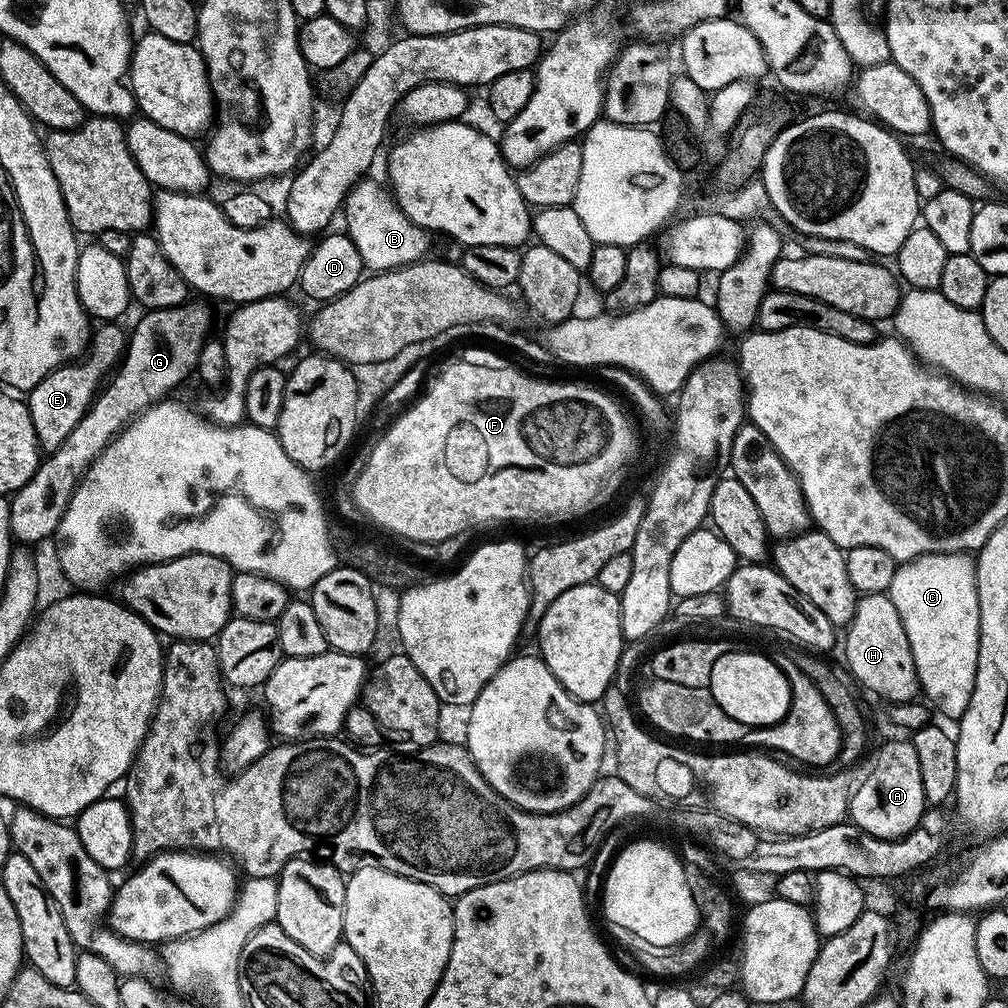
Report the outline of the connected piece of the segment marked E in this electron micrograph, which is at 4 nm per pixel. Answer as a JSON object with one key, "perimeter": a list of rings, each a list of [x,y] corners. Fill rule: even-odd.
{"perimeter":[[[116,322],[101,323],[100,329],[97,332],[95,329],[91,333],[86,351],[79,359],[75,362],[61,364],[27,393],[26,403],[30,422],[34,422],[34,434],[45,453],[50,454],[58,446],[62,446],[62,442],[66,442],[70,430],[78,426],[78,422],[88,410],[88,405],[97,395],[105,379],[104,371],[107,368],[115,369],[119,365],[126,347],[126,332],[123,332],[120,326]]]}

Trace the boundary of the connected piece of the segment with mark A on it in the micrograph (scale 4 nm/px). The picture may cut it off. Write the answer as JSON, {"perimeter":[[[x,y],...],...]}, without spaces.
{"perimeter":[[[911,739],[892,740],[884,744],[876,753],[873,751],[872,769],[863,773],[859,784],[852,790],[852,799],[848,801],[848,816],[851,823],[857,824],[864,832],[874,834],[878,838],[897,840],[900,836],[910,834],[914,826],[922,818],[926,810],[924,791],[922,790],[922,770],[918,770],[918,754],[914,754],[914,746]]]}

